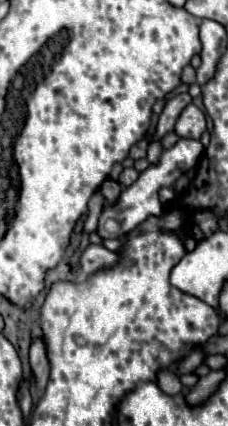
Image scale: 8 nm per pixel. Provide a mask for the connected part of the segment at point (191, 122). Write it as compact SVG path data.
M190 103L182 115L178 117L178 123L176 123L176 133L178 137L190 137L190 139L200 139L200 135L204 133L206 129L206 117L204 113L194 105Z

